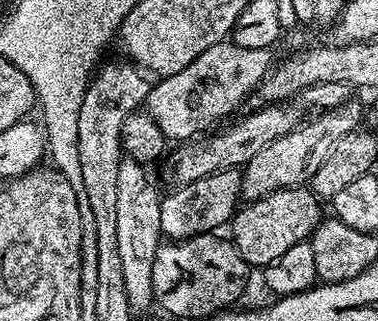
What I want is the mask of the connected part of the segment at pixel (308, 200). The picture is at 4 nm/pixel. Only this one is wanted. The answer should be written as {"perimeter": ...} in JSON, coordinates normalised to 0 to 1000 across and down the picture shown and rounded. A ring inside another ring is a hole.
{"perimeter":[[[788,583],[780,589],[741,589],[688,614],[683,626],[640,636],[611,679],[616,766],[643,794],[661,832],[714,826],[749,782],[780,769],[780,757],[817,751],[839,704],[854,685],[849,667],[852,629],[828,604],[825,586]]]}

